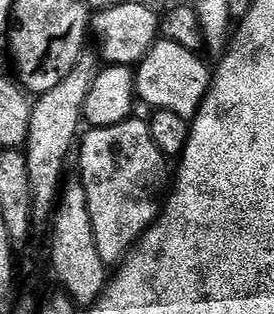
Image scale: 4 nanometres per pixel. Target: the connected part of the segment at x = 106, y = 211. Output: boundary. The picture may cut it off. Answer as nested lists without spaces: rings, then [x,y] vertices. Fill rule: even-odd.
[[[130,117],[119,125],[86,130],[79,139],[79,178],[87,193],[87,209],[91,209],[91,229],[95,229],[99,257],[103,257],[107,265],[124,263],[126,255],[137,246],[146,229],[156,223],[163,210],[163,192],[171,179],[171,167],[169,171],[165,164],[167,157],[159,145],[155,145],[148,122],[137,118]]]

